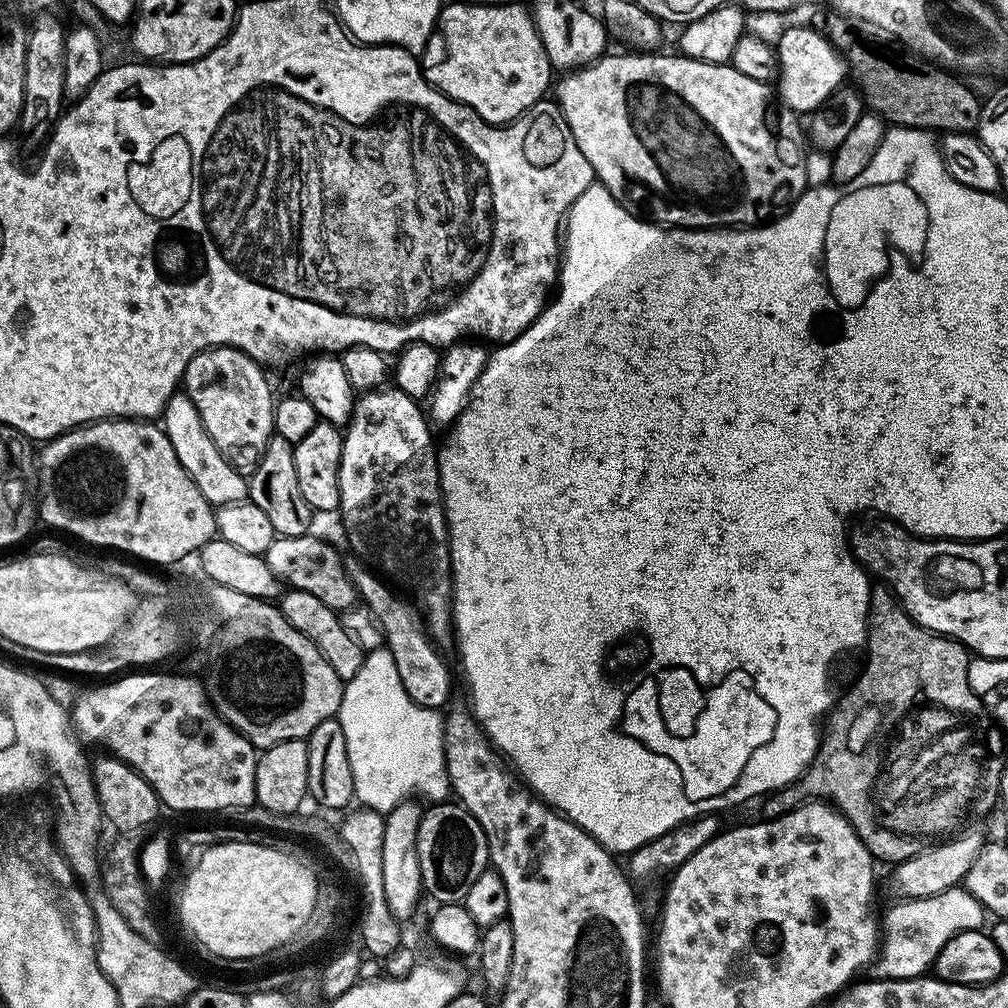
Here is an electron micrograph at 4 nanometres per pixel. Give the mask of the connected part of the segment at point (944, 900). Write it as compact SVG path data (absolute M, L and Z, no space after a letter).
M960 886L946 890L937 896L927 896L917 900L900 898L897 901L897 904L882 916L882 939L874 961L875 975L881 980L913 980L915 976L925 975L935 965L939 952L950 938L954 938L962 931L974 931L985 927L986 910Z

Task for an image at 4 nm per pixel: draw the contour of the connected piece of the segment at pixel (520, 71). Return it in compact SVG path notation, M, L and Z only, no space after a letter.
M448 4L440 10L436 30L422 53L424 76L442 94L459 104L473 108L487 124L503 126L512 123L523 112L545 99L544 92L553 83L554 69L548 61L536 21L527 7L520 4Z

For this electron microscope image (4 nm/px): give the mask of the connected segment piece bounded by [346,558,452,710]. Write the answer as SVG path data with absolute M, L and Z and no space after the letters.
M359 559L347 561L348 577L356 588L356 595L363 607L376 619L384 634L384 644L392 652L394 666L398 666L398 678L406 694L414 703L423 708L443 709L443 704L452 696L452 676L448 673L448 664L439 656L437 645L432 643L428 629L424 626L424 617L411 599L403 595L395 596L375 571L371 572Z

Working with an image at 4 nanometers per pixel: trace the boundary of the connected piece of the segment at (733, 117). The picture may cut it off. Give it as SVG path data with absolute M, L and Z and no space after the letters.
M605 54L599 60L579 70L569 71L555 85L555 99L560 105L560 113L572 131L578 150L590 162L595 179L605 184L615 200L623 201L624 191L628 188L629 205L635 206L641 213L652 212L651 219L664 226L675 226L689 230L705 228L727 228L729 226L759 226L771 222L778 216L784 215L799 196L809 187L806 178L806 148L800 145L802 124L798 121L797 113L785 106L778 99L771 83L758 78L747 77L732 66L731 63L711 64L695 60L683 54L676 56L652 56L656 54L628 54L632 56L611 56Z

